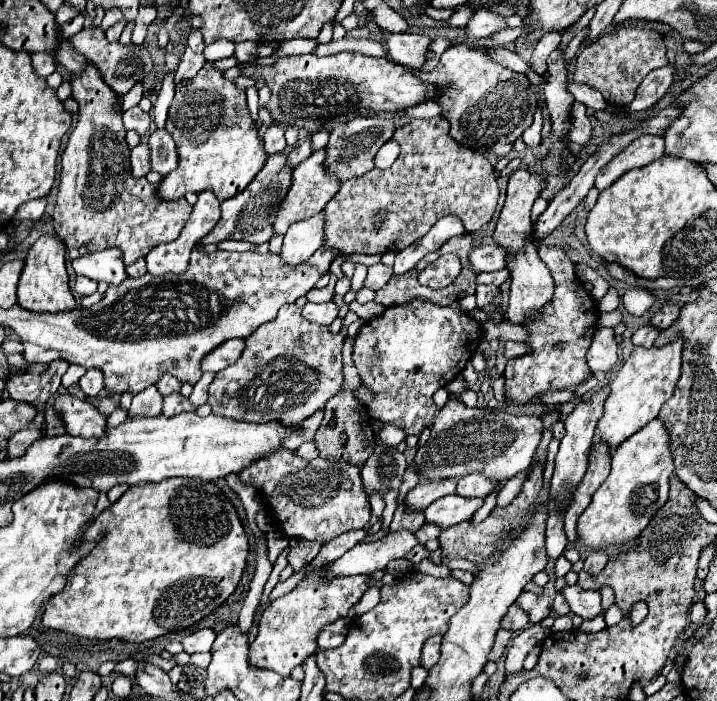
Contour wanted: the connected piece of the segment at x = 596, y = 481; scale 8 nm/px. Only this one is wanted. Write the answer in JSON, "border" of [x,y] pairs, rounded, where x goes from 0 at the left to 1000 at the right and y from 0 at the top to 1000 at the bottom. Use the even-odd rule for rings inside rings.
{"border":[[[833,635],[830,641],[824,641],[821,669],[819,669],[816,680],[808,686],[802,703],[796,706],[796,718],[788,726],[785,746],[788,746],[791,772],[805,772],[805,740],[824,718],[824,709],[835,698],[835,692],[841,692],[841,686],[847,683],[849,655],[852,655],[852,649],[849,649],[847,635]]]}

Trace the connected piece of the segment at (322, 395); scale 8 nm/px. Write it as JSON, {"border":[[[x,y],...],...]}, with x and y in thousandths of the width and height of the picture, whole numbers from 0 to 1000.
{"border":[[[395,435],[389,441],[389,449],[378,461],[364,464],[342,486],[344,495],[333,509],[333,515],[305,529],[291,552],[291,575],[300,592],[344,603],[389,601],[392,606],[417,606],[439,586],[450,583],[453,575],[478,552],[478,521],[476,521],[478,478],[462,475],[456,466],[423,455],[420,441],[414,435]]]}

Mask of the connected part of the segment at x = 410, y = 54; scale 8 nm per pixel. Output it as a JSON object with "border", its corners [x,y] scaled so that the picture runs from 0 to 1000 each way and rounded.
{"border":[[[515,19],[515,44],[529,47],[537,53],[540,58],[540,70],[543,70],[543,81],[556,90],[565,93],[570,98],[590,98],[593,87],[596,87],[596,76],[598,76],[598,64],[601,56],[596,50],[582,50],[582,47],[540,47],[531,44],[523,30],[520,21]]]}

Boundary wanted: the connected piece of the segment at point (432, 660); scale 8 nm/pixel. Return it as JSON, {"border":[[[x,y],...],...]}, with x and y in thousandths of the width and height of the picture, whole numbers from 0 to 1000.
{"border":[[[607,906],[593,914],[587,929],[587,951],[601,954],[612,943],[612,920],[615,920],[615,906]]]}

